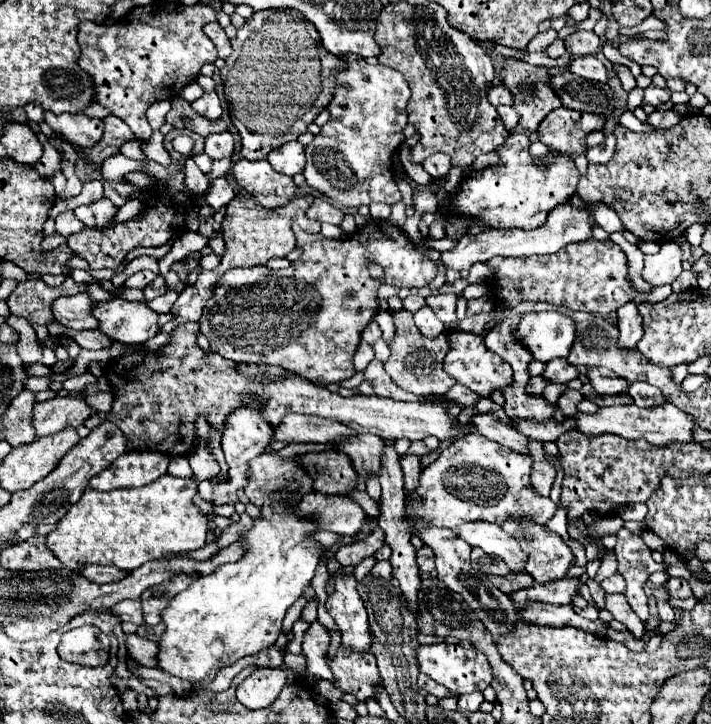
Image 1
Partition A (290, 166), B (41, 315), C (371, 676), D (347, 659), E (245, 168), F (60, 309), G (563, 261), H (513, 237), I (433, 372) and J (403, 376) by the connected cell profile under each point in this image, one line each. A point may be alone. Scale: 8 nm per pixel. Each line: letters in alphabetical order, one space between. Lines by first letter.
A
B
C D
E
F
G
H
I J

